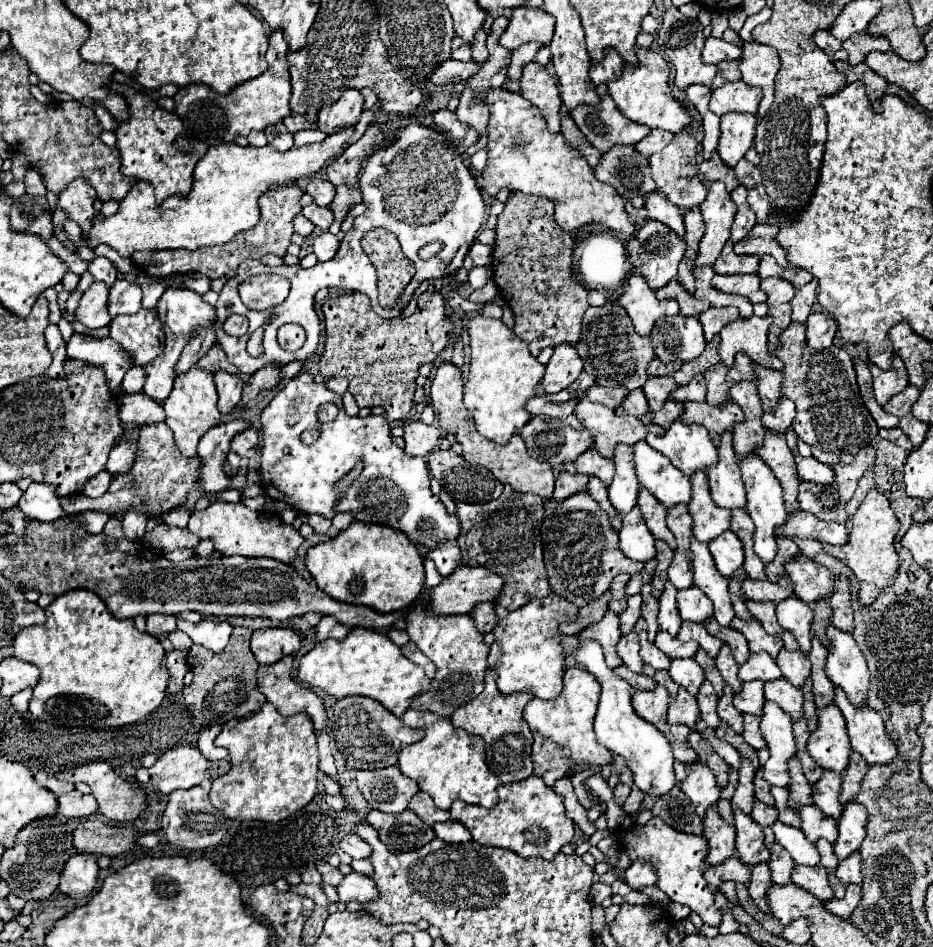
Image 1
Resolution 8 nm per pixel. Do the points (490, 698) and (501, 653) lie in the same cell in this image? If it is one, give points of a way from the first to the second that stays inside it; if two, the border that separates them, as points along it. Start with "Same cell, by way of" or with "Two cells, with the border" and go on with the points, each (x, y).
Two cells, with the border (489, 669), (497, 670), (497, 685), (502, 694), (508, 695), (513, 694), (514, 692), (531, 692), (533, 695), (535, 695), (535, 697)

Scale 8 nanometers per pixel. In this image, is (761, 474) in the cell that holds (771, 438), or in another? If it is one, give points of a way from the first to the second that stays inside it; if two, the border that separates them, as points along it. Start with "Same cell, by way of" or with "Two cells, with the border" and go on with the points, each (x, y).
Two cells, with the border (756, 453), (772, 469), (776, 478), (780, 481), (784, 489), (784, 500), (789, 515)

